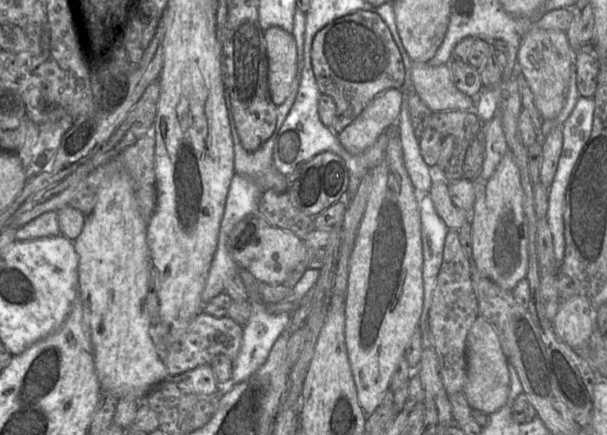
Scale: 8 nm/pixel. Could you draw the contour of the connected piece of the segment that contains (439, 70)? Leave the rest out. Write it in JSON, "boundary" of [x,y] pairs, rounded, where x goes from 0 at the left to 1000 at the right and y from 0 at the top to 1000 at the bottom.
{"boundary":[[[705,143],[680,145],[677,195],[697,237],[713,257],[783,255],[783,223],[753,205],[740,147],[712,152]]]}

